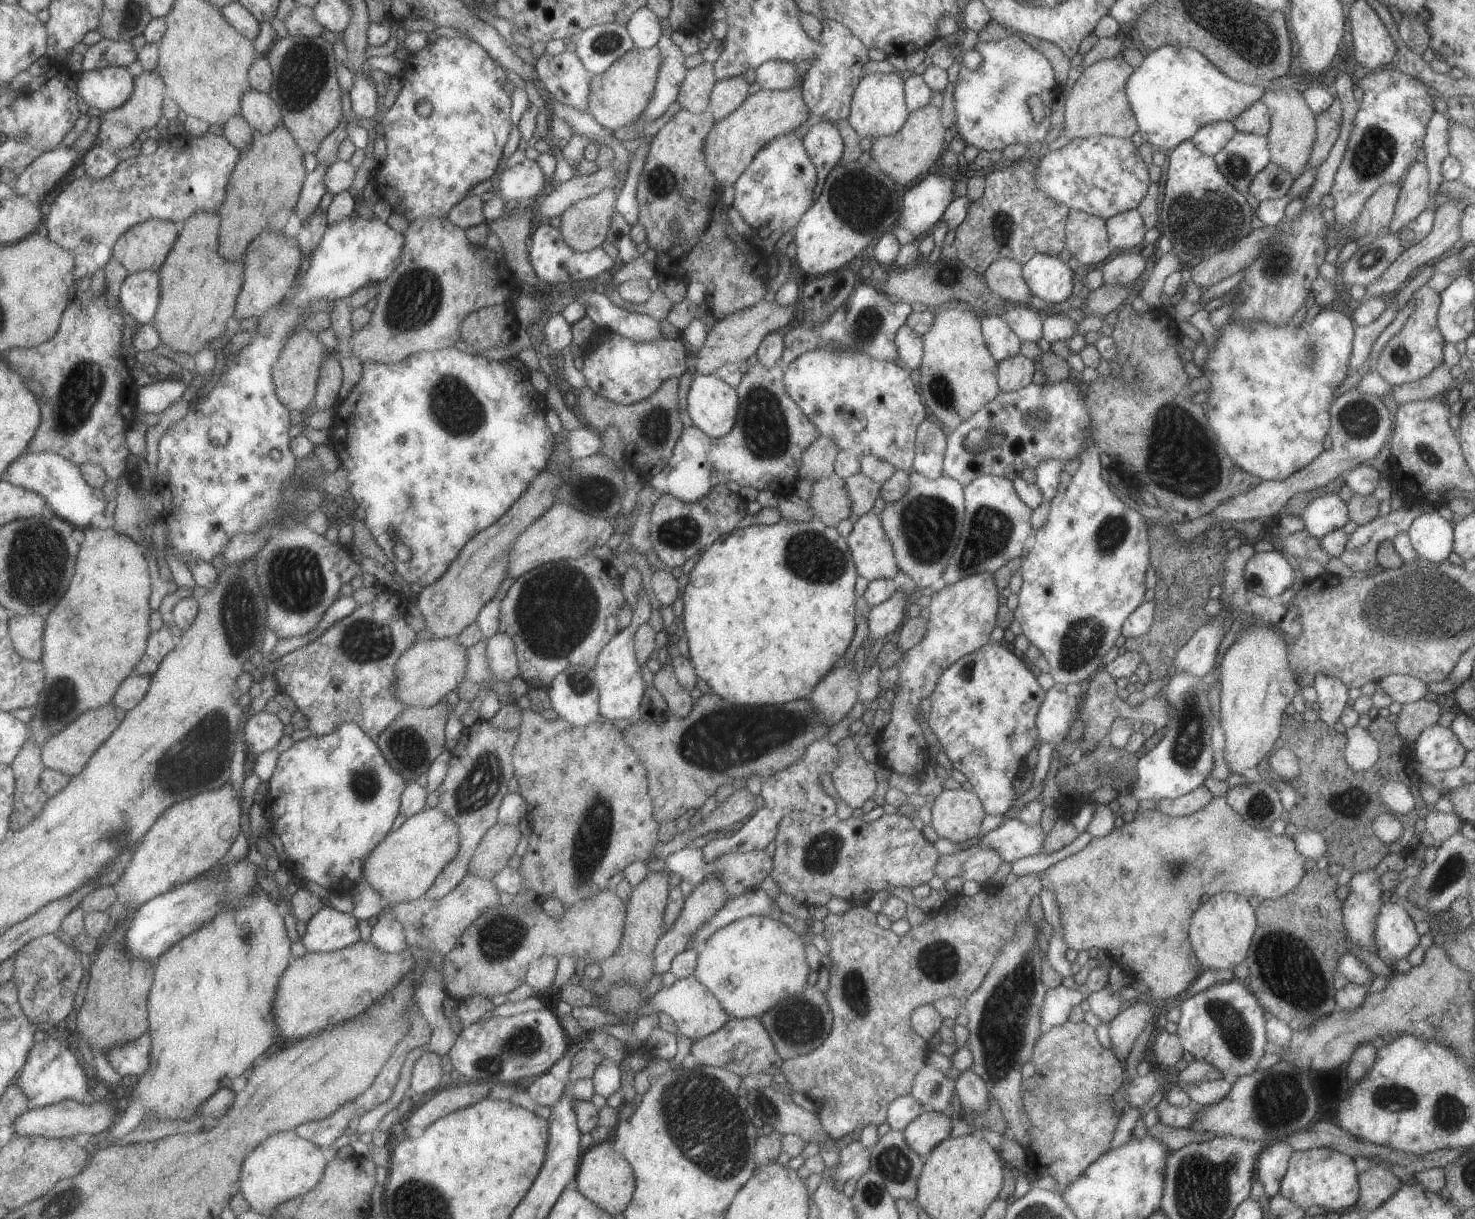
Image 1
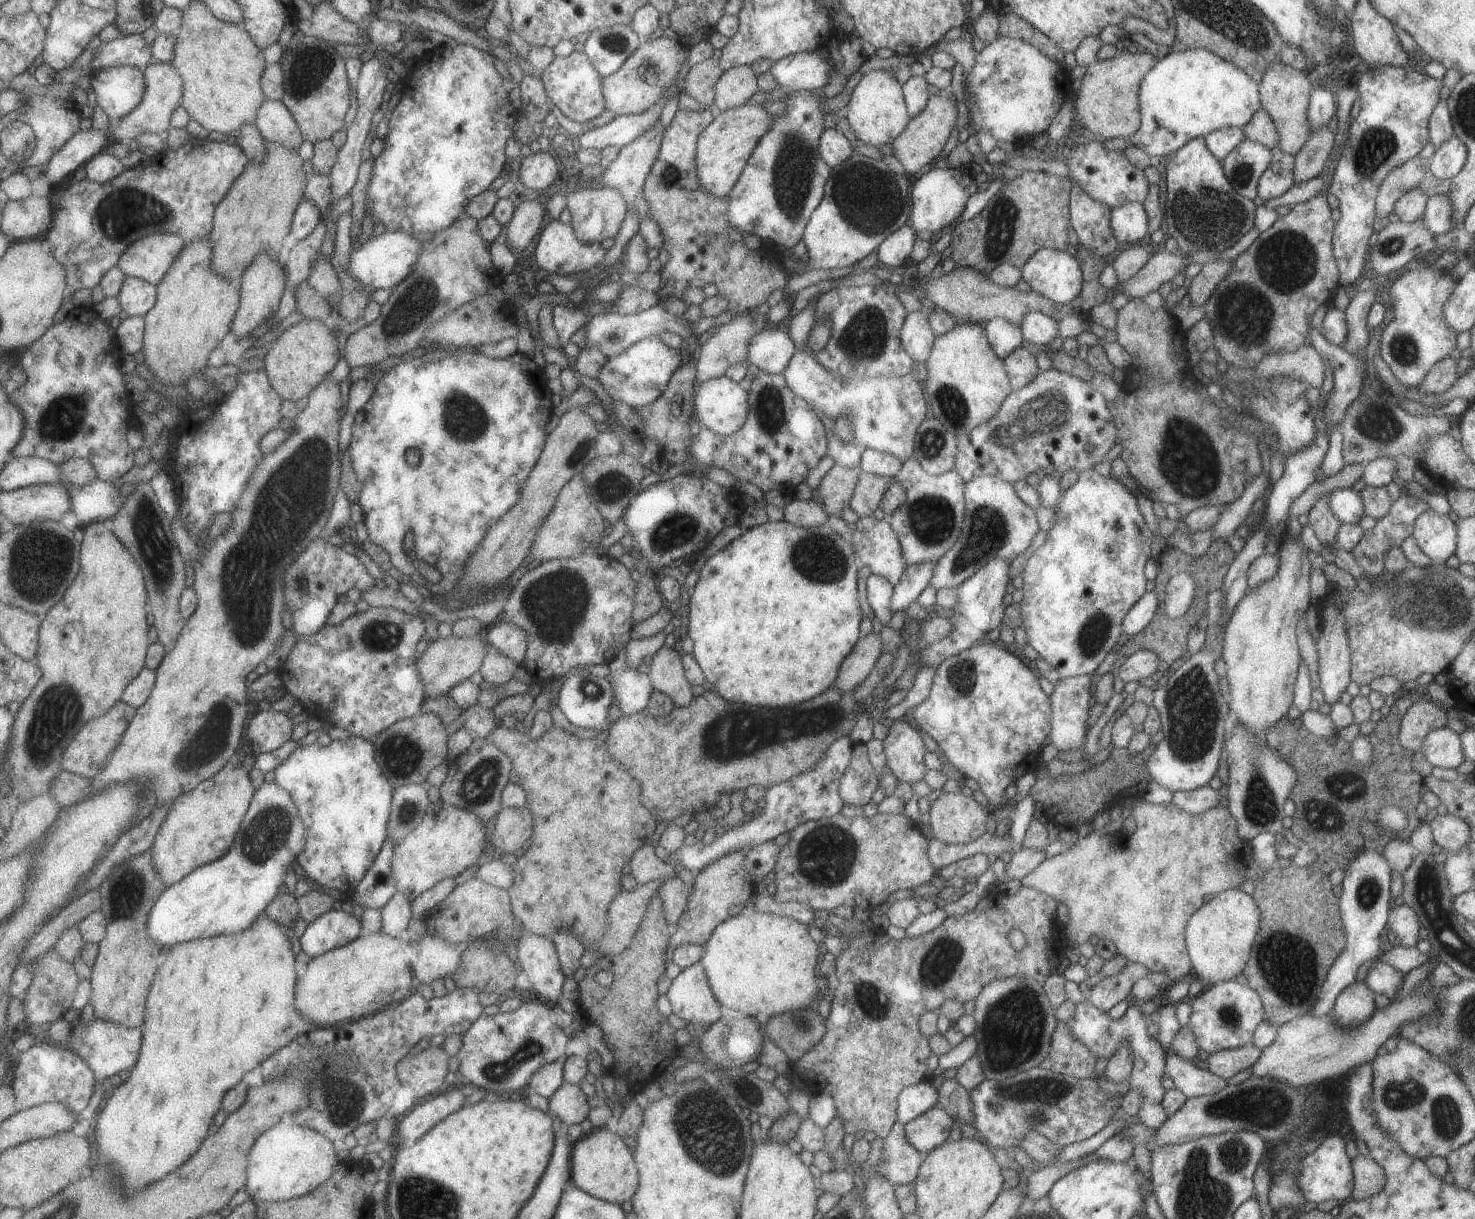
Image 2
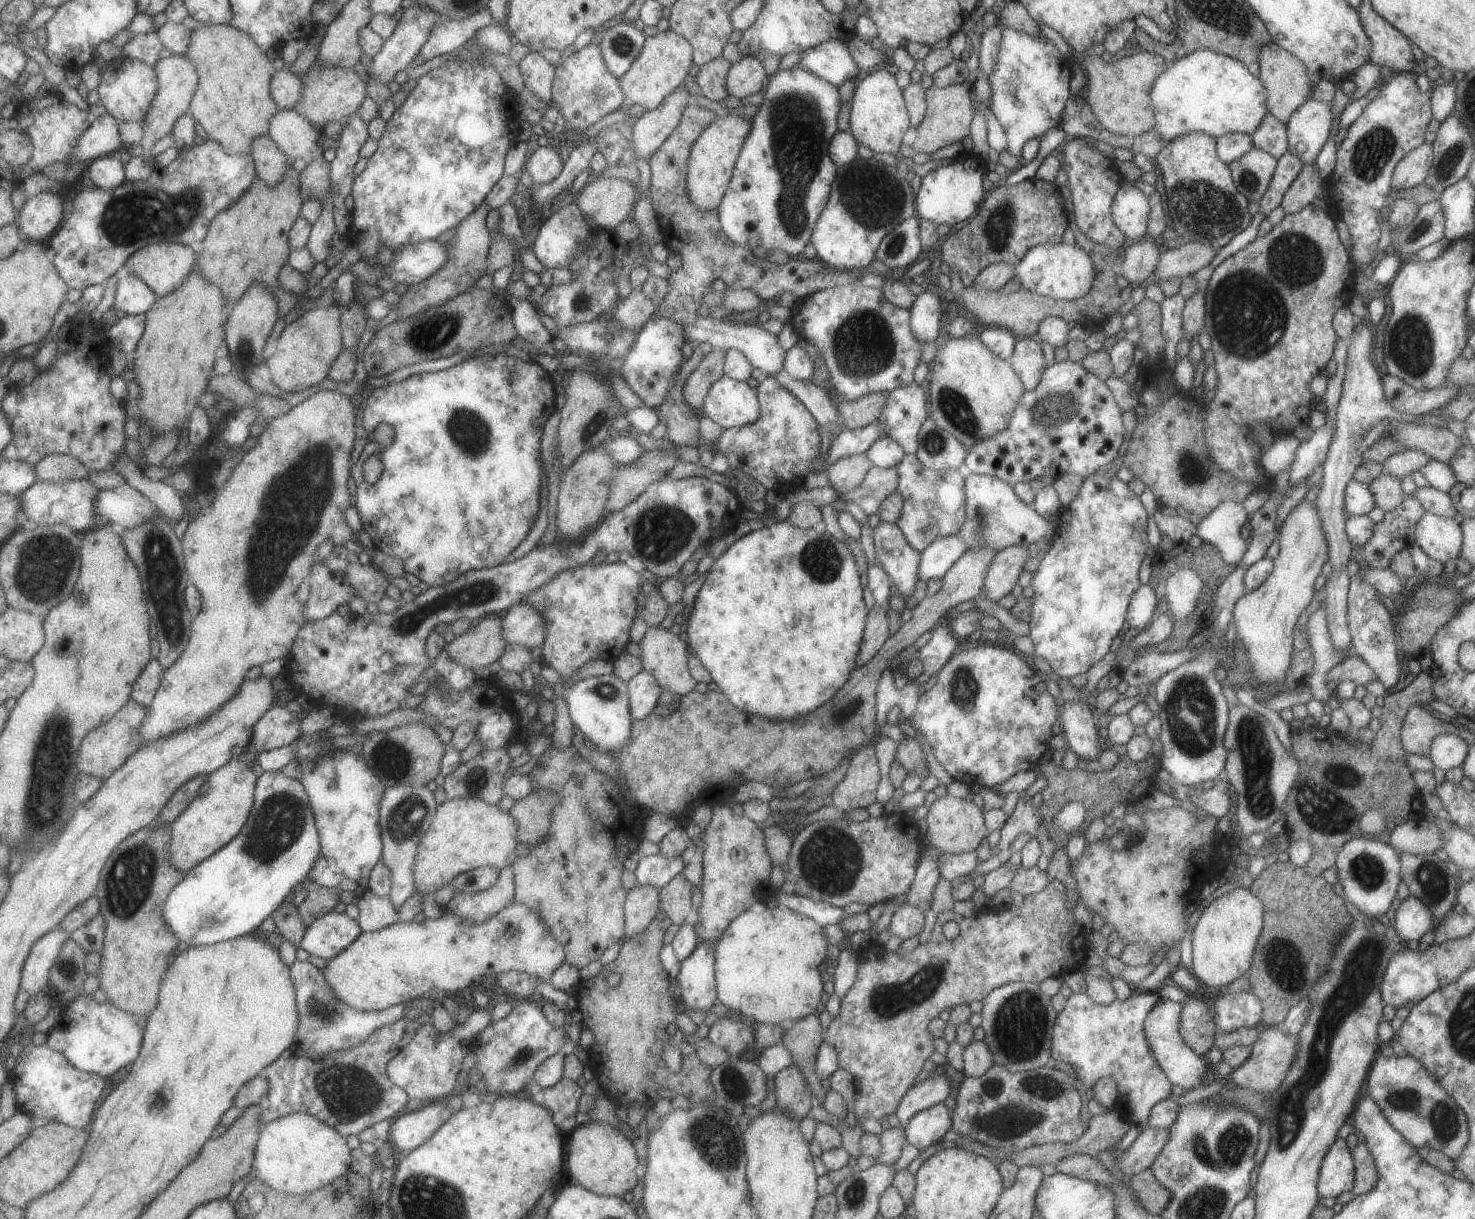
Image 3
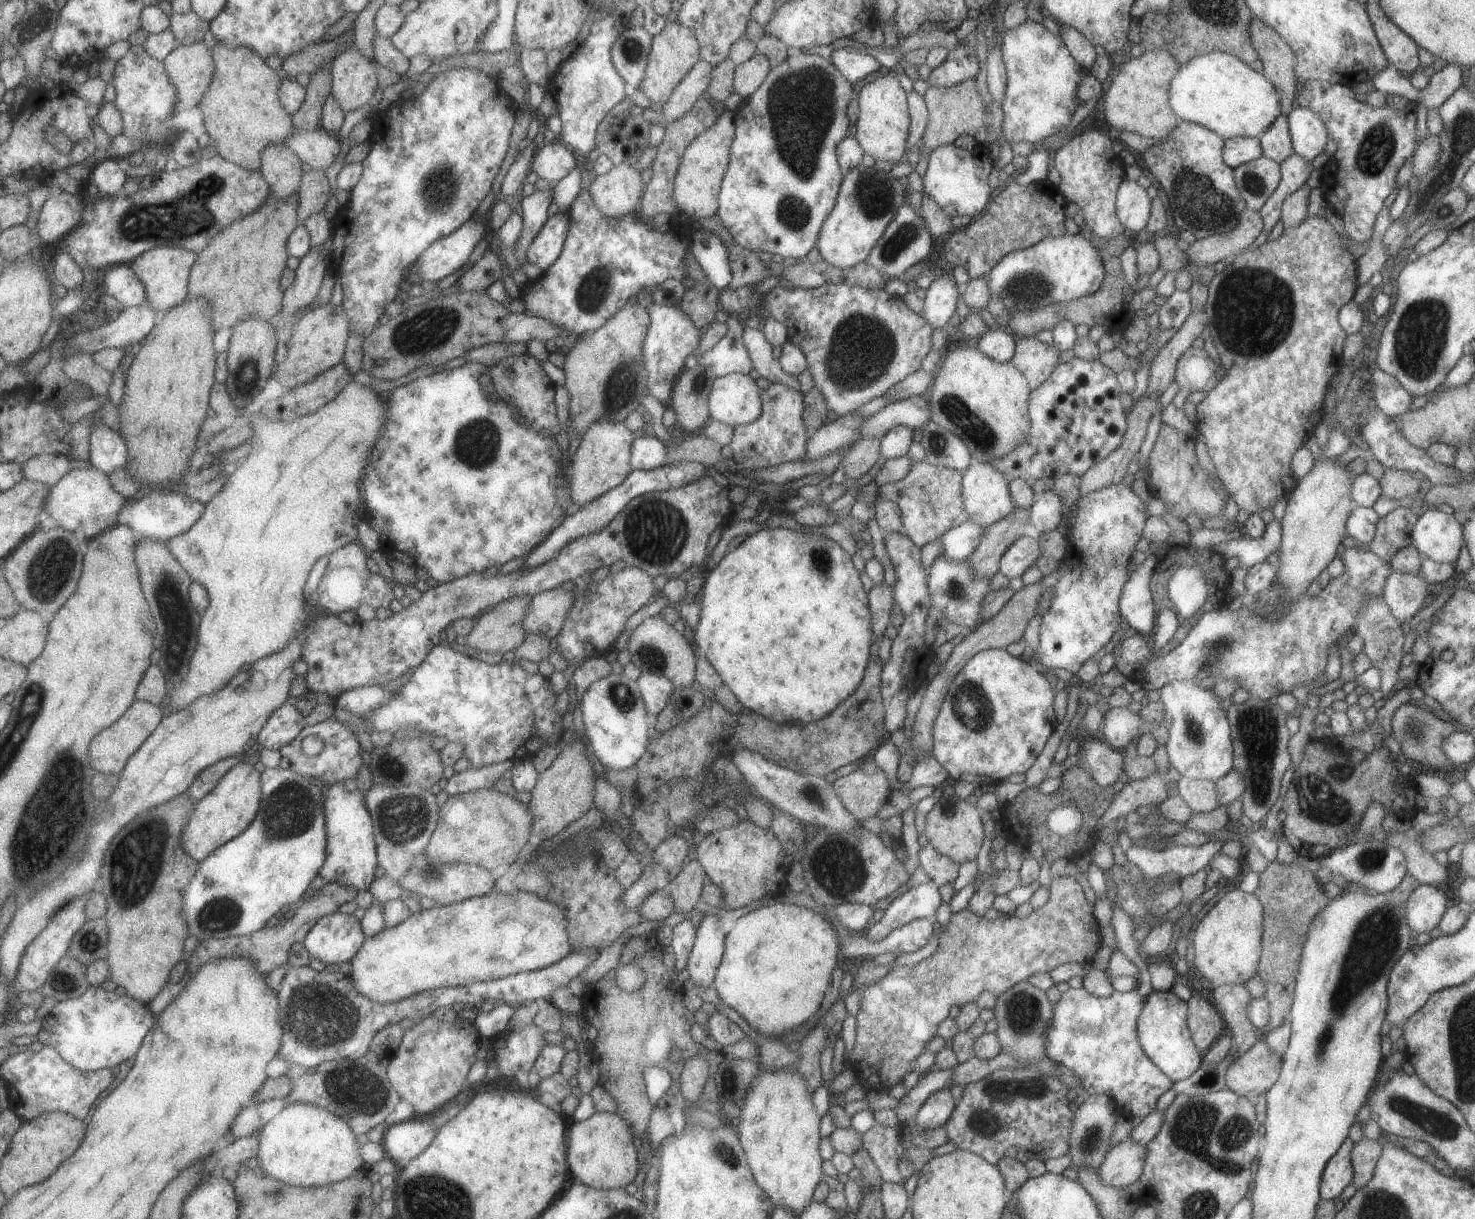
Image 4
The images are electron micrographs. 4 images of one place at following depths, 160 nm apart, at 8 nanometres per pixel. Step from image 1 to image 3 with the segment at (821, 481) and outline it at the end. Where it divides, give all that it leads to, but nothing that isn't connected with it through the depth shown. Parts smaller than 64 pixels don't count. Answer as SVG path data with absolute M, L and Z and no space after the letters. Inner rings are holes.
M865 453L851 455L833 461L825 470L830 486L837 496L843 496L855 488L871 468L872 464Z

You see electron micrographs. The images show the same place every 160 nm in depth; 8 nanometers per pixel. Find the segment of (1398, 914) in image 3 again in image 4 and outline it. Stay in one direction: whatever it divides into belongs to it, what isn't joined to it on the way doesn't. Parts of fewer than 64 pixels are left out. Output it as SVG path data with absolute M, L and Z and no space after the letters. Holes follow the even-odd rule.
M1420 884L1406 899L1405 922L1413 934L1433 930L1447 908L1445 892L1435 885Z

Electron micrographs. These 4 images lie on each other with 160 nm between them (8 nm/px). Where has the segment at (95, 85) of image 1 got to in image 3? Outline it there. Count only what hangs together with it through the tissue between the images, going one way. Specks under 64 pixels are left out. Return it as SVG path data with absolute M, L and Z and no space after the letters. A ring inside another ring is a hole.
M122 56L108 63L105 71L102 72L102 81L98 91L107 113L113 115L118 121L143 122L157 98L159 89L158 72L154 66L139 59Z

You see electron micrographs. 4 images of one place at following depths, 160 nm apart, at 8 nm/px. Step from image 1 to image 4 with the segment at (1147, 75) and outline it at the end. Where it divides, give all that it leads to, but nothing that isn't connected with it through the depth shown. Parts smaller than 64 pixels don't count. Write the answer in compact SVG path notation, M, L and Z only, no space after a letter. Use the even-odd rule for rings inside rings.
M1221 51L1191 56L1170 80L1168 105L1177 120L1200 124L1222 139L1258 137L1281 114L1279 95L1271 81L1235 55Z

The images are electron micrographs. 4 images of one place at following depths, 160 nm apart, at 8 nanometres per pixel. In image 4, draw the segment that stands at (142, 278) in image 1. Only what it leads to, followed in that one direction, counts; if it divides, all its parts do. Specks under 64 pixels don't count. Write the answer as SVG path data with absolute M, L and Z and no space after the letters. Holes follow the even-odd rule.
M121 264L106 272L103 289L127 307L147 304L146 286L131 264Z

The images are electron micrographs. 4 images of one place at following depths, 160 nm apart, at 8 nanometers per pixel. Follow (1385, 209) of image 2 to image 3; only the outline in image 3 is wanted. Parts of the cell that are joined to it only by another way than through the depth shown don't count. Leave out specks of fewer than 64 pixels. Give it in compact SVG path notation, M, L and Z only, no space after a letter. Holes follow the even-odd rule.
M1423 141L1411 149L1394 166L1391 177L1392 190L1410 189L1423 182L1432 163L1432 144Z

